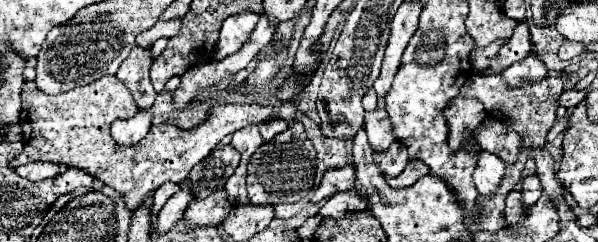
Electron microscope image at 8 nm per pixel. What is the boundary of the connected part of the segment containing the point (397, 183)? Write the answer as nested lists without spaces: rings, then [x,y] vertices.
[[[416,160],[416,164],[408,164],[400,176],[388,178],[388,184],[392,188],[408,188],[426,174],[430,174],[430,168],[426,164],[420,164],[420,160]]]

